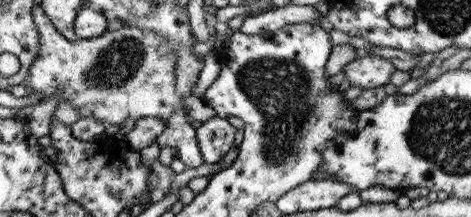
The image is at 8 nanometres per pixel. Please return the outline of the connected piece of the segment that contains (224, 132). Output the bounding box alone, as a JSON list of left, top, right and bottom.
[194,116,234,163]

